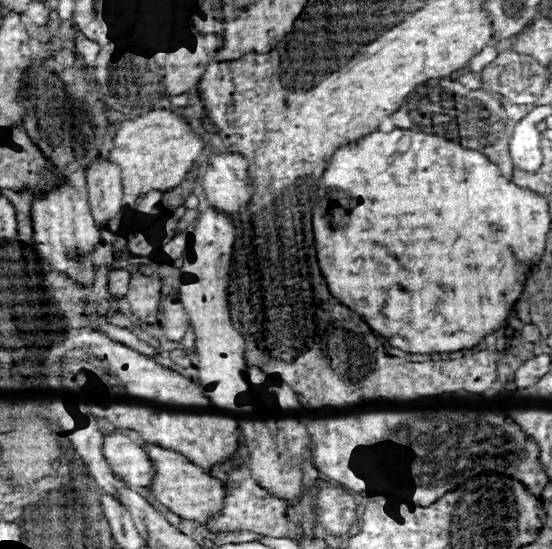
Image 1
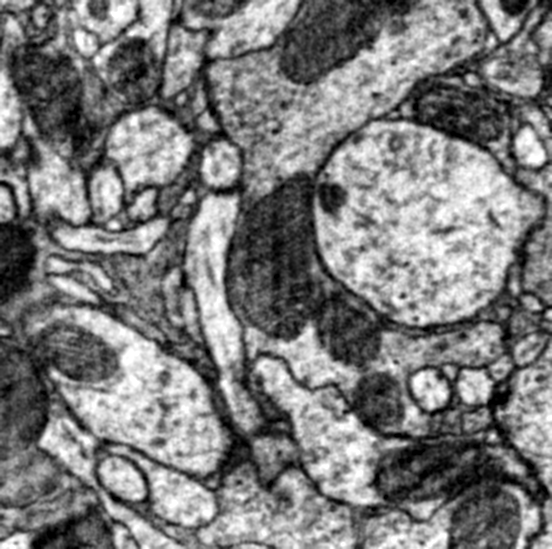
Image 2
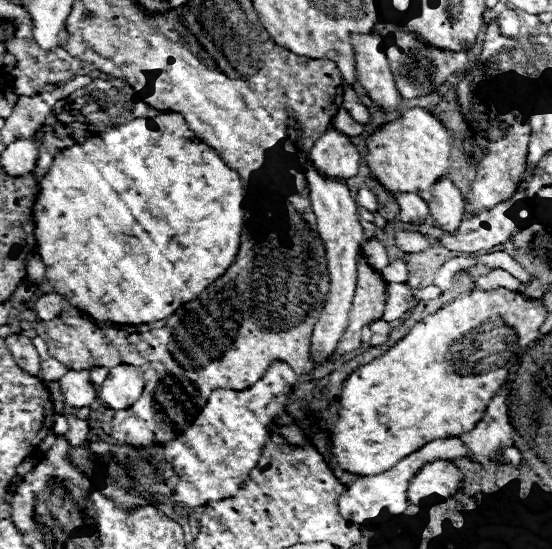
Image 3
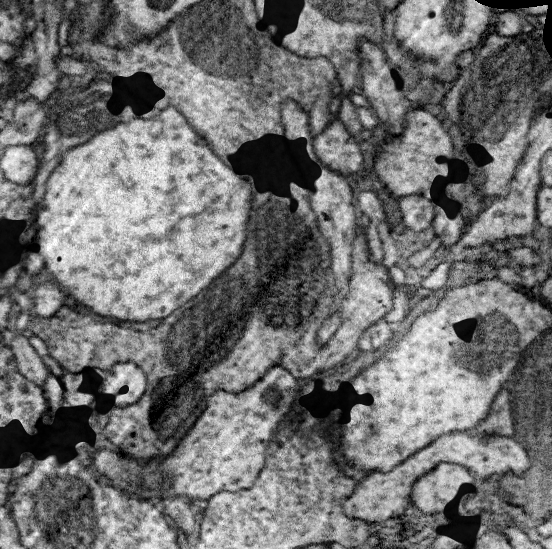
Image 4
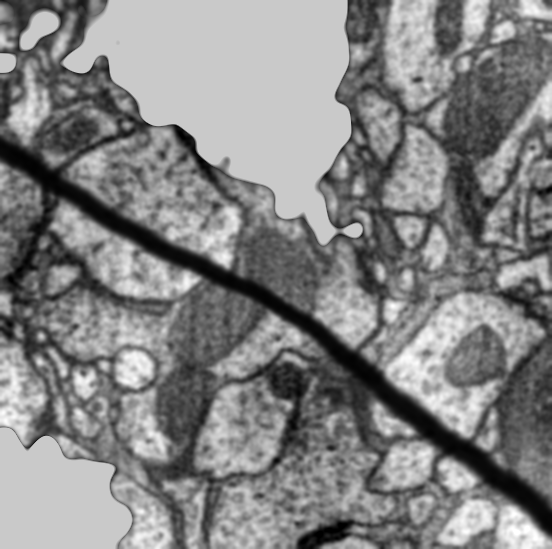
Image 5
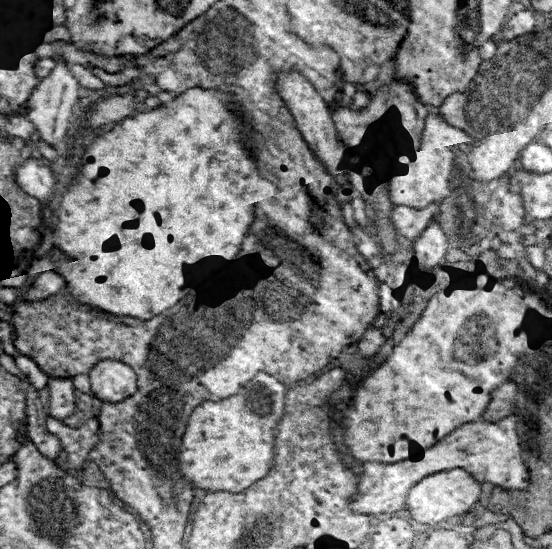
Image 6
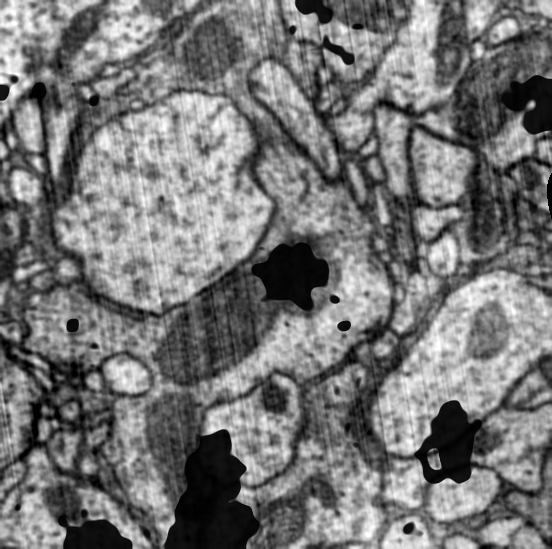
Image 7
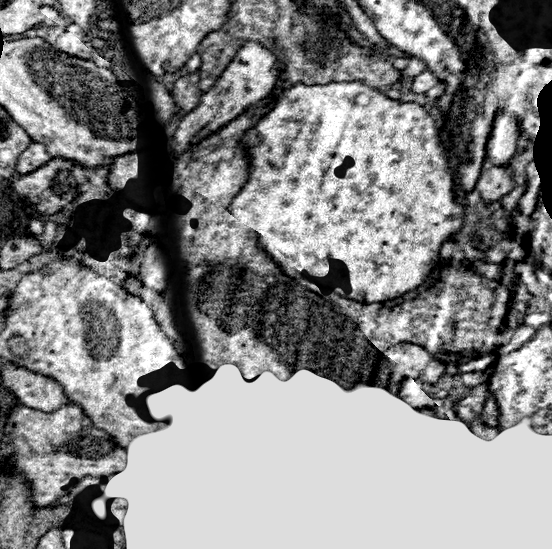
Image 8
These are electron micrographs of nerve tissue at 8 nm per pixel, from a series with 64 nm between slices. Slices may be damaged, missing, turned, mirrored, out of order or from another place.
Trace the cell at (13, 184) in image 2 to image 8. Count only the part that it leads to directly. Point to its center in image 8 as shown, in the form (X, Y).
(37, 155)

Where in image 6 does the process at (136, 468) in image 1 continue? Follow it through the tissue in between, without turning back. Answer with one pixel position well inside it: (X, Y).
(437, 497)

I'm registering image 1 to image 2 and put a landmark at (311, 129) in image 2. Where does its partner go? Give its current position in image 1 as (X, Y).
(311, 137)

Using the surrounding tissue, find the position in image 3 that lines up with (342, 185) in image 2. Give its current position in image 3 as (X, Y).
(209, 185)

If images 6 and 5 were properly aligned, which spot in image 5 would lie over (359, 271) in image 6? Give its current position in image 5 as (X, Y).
(362, 284)

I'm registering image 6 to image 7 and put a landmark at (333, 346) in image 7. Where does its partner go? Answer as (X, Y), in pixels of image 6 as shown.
(319, 349)

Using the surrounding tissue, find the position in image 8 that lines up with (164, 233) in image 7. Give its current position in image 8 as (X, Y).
(359, 225)

